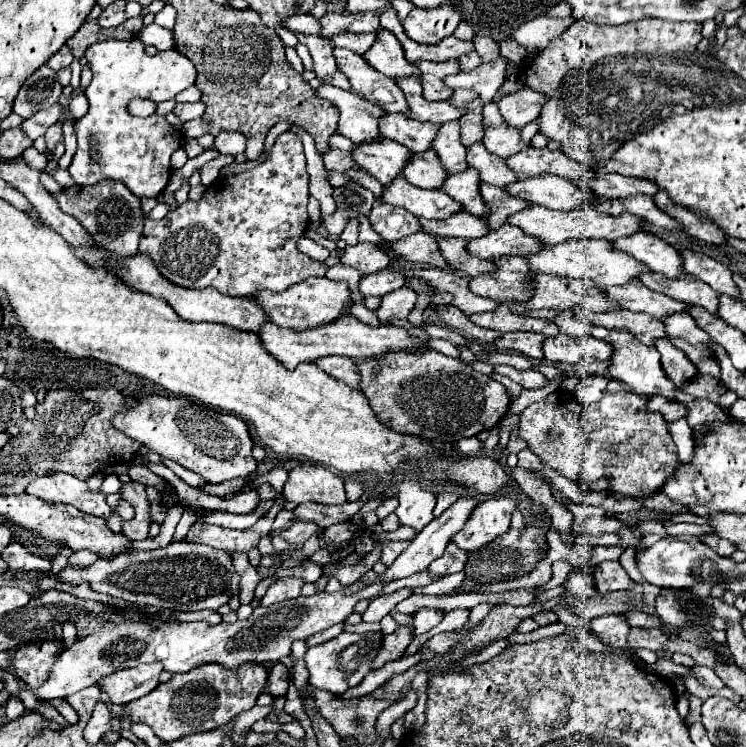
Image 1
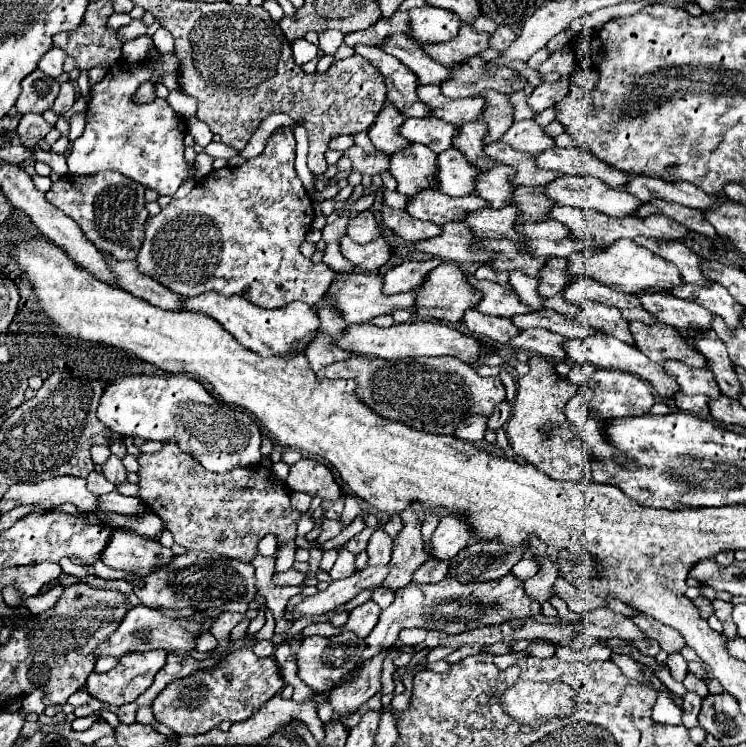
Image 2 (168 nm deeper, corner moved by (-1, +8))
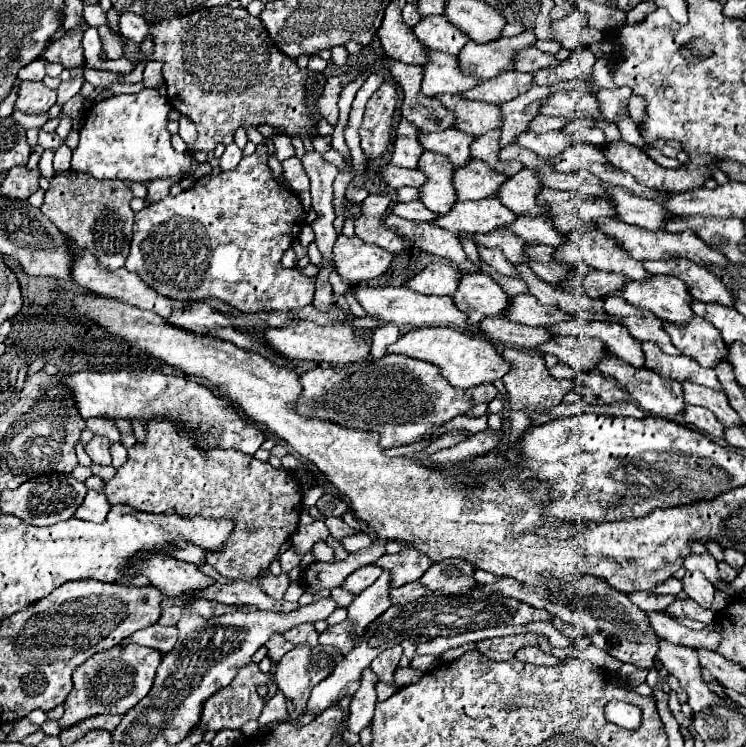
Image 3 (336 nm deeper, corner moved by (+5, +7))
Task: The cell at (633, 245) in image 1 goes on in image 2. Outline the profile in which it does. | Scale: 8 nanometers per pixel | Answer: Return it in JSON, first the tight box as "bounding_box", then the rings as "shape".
{"bounding_box":[635,235,709,285],"shape":[[[639,235],[635,239],[637,245],[649,249],[651,253],[663,257],[665,261],[673,263],[681,271],[681,281],[683,283],[693,283],[693,285],[709,285],[709,281],[703,277],[699,263],[701,259],[683,243],[669,243],[665,239],[649,239],[645,235]]]}

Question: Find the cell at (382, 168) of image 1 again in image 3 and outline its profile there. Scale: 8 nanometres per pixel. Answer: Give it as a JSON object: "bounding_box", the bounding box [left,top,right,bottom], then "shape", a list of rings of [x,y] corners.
{"bounding_box":[419,152,457,214],"shape":[[[425,152],[419,160],[419,170],[423,170],[427,174],[425,186],[419,188],[421,202],[431,212],[437,212],[437,214],[449,212],[457,202],[455,186],[451,184],[455,166],[443,154]]]}

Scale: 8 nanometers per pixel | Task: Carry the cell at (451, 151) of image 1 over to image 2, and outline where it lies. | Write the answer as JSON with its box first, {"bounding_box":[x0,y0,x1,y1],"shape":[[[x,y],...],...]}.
{"bounding_box":[453,119,495,169],"shape":[[[477,119],[477,123],[461,123],[461,127],[457,127],[457,139],[453,139],[453,147],[479,169],[489,169],[495,165],[495,161],[483,153],[485,129],[487,125],[481,119]]]}

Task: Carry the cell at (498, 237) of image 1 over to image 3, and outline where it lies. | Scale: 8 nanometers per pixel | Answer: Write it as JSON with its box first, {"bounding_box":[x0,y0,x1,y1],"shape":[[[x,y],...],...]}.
{"bounding_box":[555,228,649,280],"shape":[[[581,228],[567,234],[565,242],[567,244],[563,244],[559,252],[555,252],[555,256],[563,262],[567,260],[567,264],[585,262],[595,270],[621,272],[629,280],[649,278],[643,264],[627,256],[627,252],[623,252],[623,246],[603,232],[587,232],[585,228]]]}

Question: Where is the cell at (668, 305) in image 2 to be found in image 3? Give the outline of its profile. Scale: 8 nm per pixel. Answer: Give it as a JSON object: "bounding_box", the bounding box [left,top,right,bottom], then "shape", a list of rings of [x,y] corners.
{"bounding_box":[665,316,729,368],"shape":[[[693,316],[693,320],[683,328],[665,324],[665,332],[671,336],[675,348],[699,362],[703,368],[715,368],[719,360],[727,360],[729,348],[723,344],[717,328],[699,316]]]}

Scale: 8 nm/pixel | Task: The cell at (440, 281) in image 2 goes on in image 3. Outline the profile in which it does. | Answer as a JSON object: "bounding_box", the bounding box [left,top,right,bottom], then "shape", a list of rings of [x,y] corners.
{"bounding_box":[453,274,511,326],"shape":[[[463,274],[459,290],[453,294],[455,304],[467,312],[469,324],[477,326],[485,318],[505,316],[511,296],[489,274]]]}

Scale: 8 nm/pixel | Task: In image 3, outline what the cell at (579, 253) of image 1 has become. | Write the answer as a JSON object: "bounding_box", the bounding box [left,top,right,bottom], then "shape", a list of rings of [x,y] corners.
{"bounding_box":[621,276,693,324],"shape":[[[651,276],[651,280],[629,280],[621,296],[641,310],[653,312],[657,318],[669,324],[687,324],[693,316],[693,296],[687,292],[687,284],[675,276]]]}

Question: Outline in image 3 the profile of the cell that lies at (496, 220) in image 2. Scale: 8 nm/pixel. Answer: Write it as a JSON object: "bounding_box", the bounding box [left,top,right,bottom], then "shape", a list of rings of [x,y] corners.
{"bounding_box":[509,216,565,246],"shape":[[[519,216],[513,224],[509,224],[509,230],[527,244],[551,244],[551,246],[561,246],[565,242],[565,234],[555,230],[551,220],[547,216],[543,218],[529,218],[529,216]]]}

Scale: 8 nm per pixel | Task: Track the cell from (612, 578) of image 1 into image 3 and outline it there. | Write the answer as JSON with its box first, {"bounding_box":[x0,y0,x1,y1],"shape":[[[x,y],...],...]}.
{"bounding_box":[657,640,721,712],"shape":[[[659,640],[657,658],[663,662],[663,668],[671,676],[677,676],[679,684],[685,688],[685,692],[689,696],[687,704],[691,706],[693,712],[699,712],[709,706],[721,706],[719,696],[715,696],[701,678],[699,660],[697,660],[697,654],[693,648],[675,646],[667,640]]]}

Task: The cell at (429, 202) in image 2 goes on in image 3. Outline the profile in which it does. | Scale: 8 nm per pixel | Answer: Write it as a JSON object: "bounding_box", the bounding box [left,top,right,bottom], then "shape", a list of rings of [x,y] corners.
{"bounding_box":[431,198,515,234],"shape":[[[485,198],[477,202],[457,202],[449,214],[441,214],[431,224],[453,232],[467,234],[487,234],[491,230],[513,224],[515,212],[505,208],[497,198]]]}

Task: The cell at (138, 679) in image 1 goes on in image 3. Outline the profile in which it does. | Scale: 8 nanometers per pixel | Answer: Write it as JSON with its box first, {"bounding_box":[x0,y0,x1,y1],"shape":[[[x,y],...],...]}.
{"bounding_box":[59,644,163,728],"shape":[[[127,644],[127,646],[113,646],[107,652],[99,652],[83,662],[73,672],[73,690],[65,700],[65,714],[59,720],[61,728],[71,728],[91,716],[97,714],[125,714],[131,710],[139,700],[147,696],[151,690],[155,670],[161,662],[163,654],[159,650]]]}

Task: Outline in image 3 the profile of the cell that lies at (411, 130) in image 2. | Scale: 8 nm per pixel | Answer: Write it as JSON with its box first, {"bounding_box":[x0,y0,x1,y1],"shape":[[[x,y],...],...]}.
{"bounding_box":[419,128,475,166],"shape":[[[449,128],[443,132],[435,132],[435,134],[421,134],[419,140],[429,152],[445,154],[451,160],[451,164],[463,166],[463,164],[469,164],[471,160],[469,146],[475,140],[475,136],[465,134],[457,128]]]}

